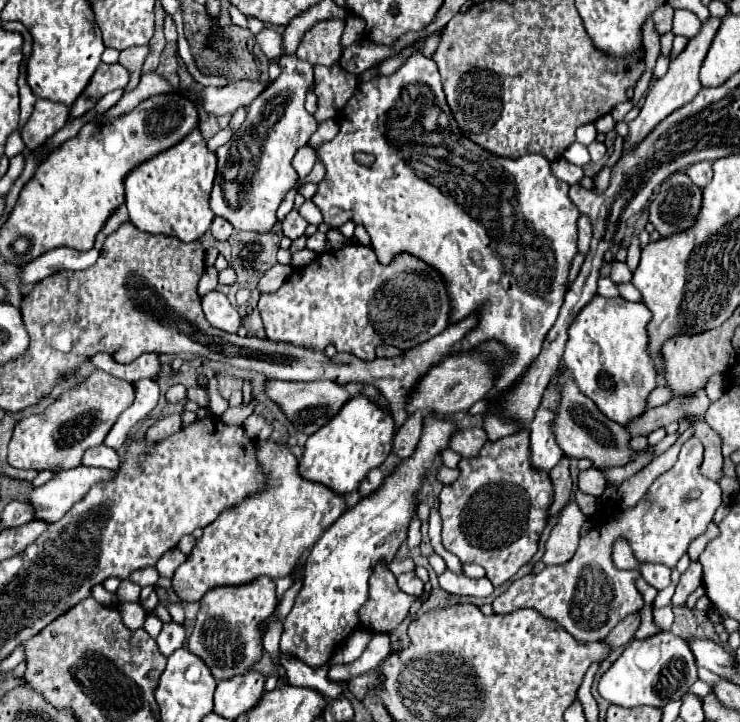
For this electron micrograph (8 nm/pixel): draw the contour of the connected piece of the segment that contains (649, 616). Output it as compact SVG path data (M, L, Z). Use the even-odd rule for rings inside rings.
M643 604L643 612L641 612L641 626L639 626L639 630L637 630L637 634L635 634L635 638L649 638L649 636L653 636L653 634L657 634L661 628L653 622L653 604L651 606L645 606Z

